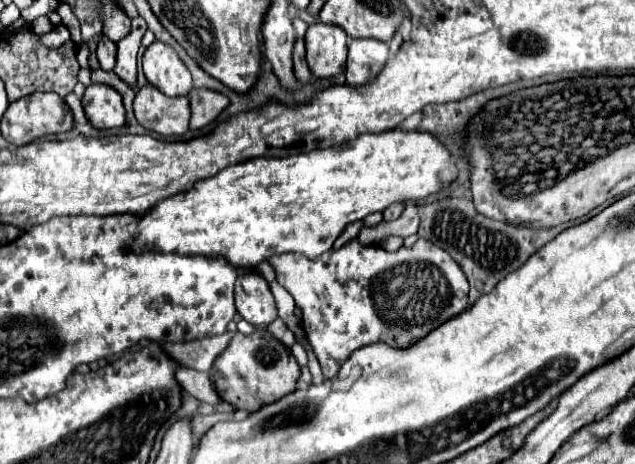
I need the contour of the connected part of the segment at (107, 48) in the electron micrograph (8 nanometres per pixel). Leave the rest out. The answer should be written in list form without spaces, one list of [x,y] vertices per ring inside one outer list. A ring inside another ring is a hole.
[[[100,35],[98,47],[96,47],[96,55],[98,55],[100,67],[104,71],[112,71],[114,63],[116,63],[116,43],[110,41],[106,35]]]

